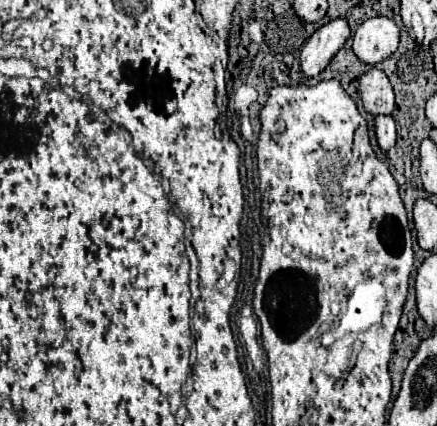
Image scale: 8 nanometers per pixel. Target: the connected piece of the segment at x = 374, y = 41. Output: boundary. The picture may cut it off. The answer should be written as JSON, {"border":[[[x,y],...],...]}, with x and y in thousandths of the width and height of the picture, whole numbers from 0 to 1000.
{"border":[[[886,40],[840,45],[808,82],[808,124],[826,148],[863,153],[904,124],[913,63]]]}

